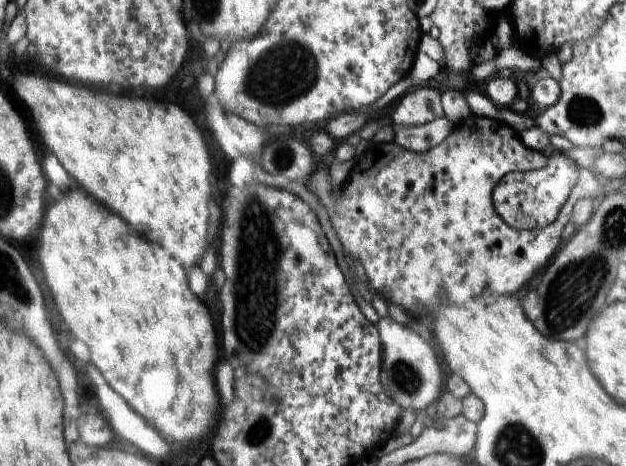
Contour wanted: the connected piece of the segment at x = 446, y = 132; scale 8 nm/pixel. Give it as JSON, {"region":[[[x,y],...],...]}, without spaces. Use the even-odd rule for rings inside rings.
{"region":[[[442,115],[424,124],[402,126],[402,128],[393,125],[393,128],[394,143],[420,154],[444,142],[454,132],[454,123]]]}

